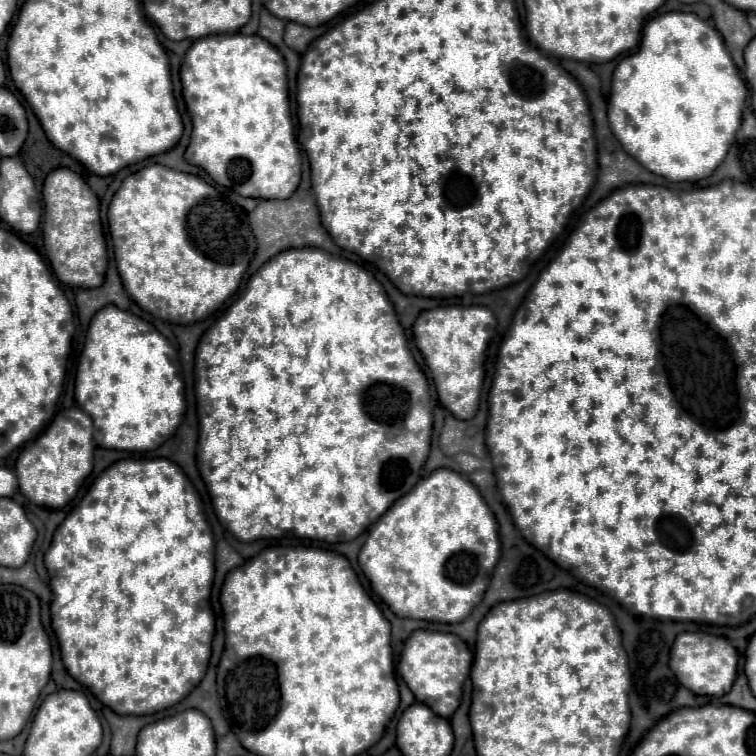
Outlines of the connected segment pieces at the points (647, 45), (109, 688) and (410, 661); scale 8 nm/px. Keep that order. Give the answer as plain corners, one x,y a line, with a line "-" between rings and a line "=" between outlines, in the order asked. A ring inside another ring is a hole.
667,12
645,24
639,50
625,56
615,68
609,98
609,124
625,152
647,170
671,182
703,180
725,160
735,132
741,126
747,92
747,84
739,76
717,28
691,12
=
135,459
119,460
111,464
99,478
97,478
83,496
83,502
63,520
63,524
55,530
53,544
45,554
45,566
49,570
51,578
51,590
53,590
53,602
51,602
51,618
53,618
53,630
57,634
63,664
69,670
69,674
87,686
105,706
109,706
113,712
131,716
131,714
153,714
165,708
175,706
181,702
187,692
191,692
201,678
207,672
207,664
211,658
211,642
215,636
215,613
212,610
210,600
215,575
215,558
213,558
213,534
207,528
207,520
201,512
201,498
197,490
193,488
191,480
181,472
179,466
165,460
=
415,630
403,646
397,672
407,682
407,686
411,688
411,692
419,702
427,704
435,714
441,714
443,718
451,718
461,704
463,684
469,676
471,664
473,664
473,652
459,636

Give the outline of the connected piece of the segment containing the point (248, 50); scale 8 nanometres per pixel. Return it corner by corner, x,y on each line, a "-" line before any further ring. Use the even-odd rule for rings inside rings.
215,34
193,42
181,66
181,84
187,110
193,118
191,142
185,160
203,168
225,188
249,198
289,198
301,182
301,152
295,142
287,96
283,56
261,36

